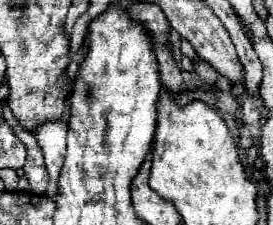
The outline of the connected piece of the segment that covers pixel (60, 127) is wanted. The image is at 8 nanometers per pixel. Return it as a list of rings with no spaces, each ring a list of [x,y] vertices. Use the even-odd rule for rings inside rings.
[[[56,118],[56,120],[40,122],[32,130],[28,130],[36,138],[44,154],[44,162],[50,176],[50,186],[46,190],[48,196],[56,194],[56,180],[60,176],[60,168],[66,156],[66,128],[68,128],[68,122],[64,118]]]

